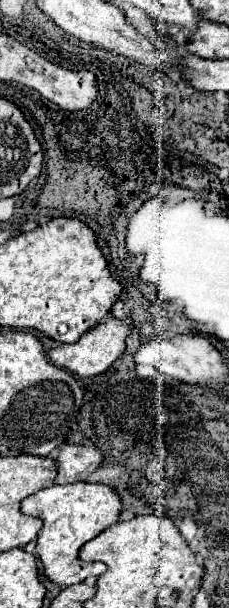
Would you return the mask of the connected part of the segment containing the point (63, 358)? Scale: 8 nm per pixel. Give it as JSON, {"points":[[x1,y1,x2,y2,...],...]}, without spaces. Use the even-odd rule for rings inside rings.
{"points":[[113,316,103,318,103,322,99,322,99,326,93,326,91,330,87,330,87,334,83,334,75,344,59,344,49,352,49,360,59,366,69,370,75,376,81,378,89,378,89,376,97,376,103,374,125,350,125,338,131,334,131,320,119,320]]}

